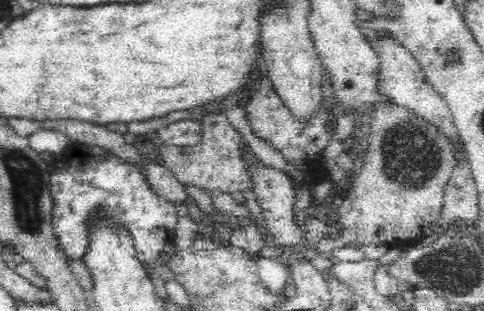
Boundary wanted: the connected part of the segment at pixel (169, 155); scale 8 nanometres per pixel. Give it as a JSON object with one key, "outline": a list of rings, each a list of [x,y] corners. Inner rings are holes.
{"outline":[[[209,114],[202,121],[203,137],[194,146],[177,148],[164,146],[161,149],[163,166],[165,166],[183,186],[194,185],[208,191],[234,193],[249,191],[250,179],[245,164],[241,161],[240,138],[237,129],[225,118],[225,114]]]}

